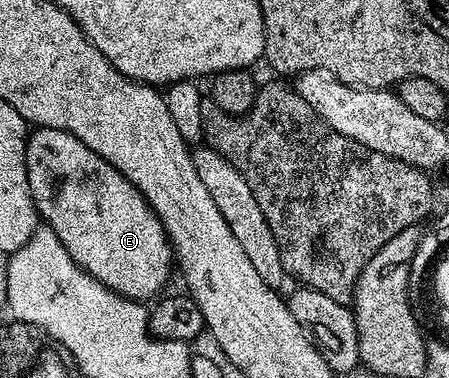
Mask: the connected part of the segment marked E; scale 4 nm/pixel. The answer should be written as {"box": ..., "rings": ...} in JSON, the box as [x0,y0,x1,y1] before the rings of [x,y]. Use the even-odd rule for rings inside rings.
{"box":[25,127,174,302],"rings":[[[37,127],[27,135],[25,164],[39,219],[58,234],[58,242],[66,246],[70,258],[74,258],[82,271],[89,272],[98,282],[128,300],[148,302],[165,291],[164,283],[174,272],[174,253],[168,235],[146,198],[118,170],[114,170],[110,162],[94,154],[90,146],[78,142],[78,138],[66,130]]]}

